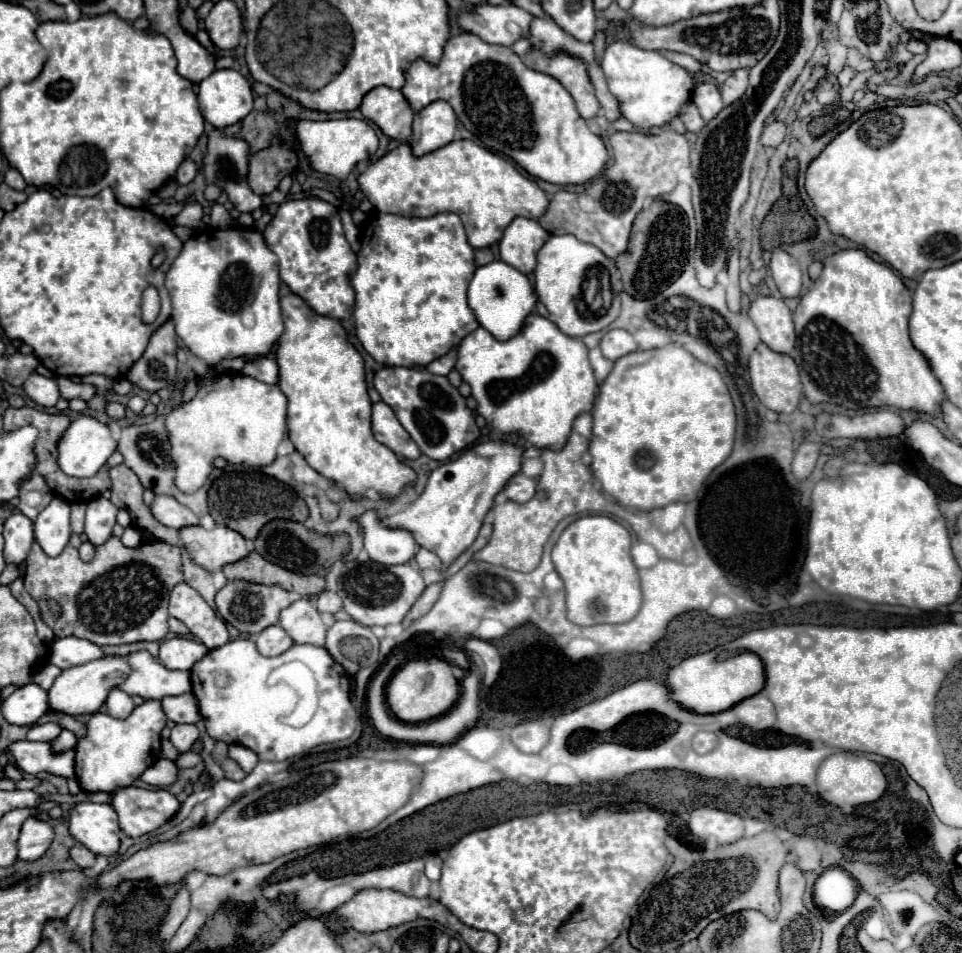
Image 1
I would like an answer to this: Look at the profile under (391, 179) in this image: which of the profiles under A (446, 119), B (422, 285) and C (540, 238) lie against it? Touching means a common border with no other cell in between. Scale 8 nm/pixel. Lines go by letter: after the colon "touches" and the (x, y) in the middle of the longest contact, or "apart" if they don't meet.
A: touches (429, 151)
B: touches (434, 215)
C: touches (511, 221)

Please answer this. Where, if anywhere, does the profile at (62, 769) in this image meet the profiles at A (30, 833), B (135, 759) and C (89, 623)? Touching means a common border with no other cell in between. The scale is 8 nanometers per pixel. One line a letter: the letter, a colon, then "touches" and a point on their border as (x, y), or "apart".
A: apart
B: touches (74, 762)
C: apart

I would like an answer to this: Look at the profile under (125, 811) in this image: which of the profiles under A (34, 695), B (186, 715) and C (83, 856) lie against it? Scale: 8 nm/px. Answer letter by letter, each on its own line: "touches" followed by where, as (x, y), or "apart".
A: apart
B: apart
C: apart

